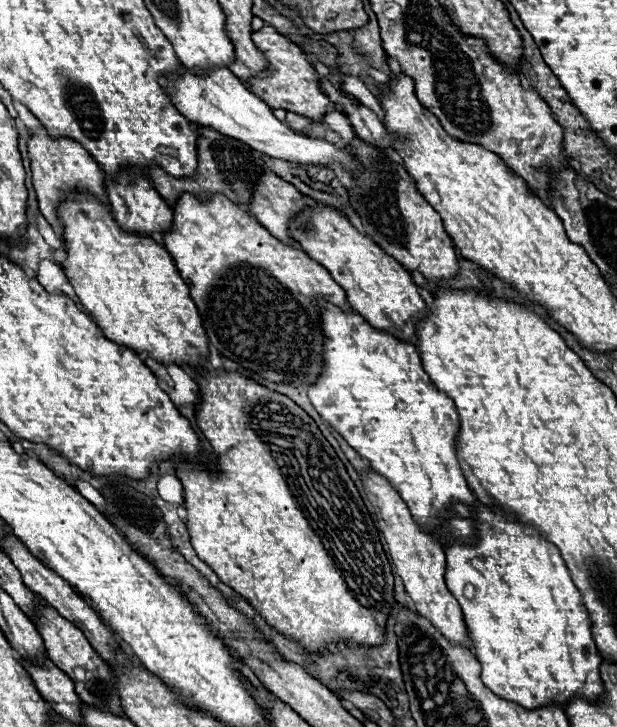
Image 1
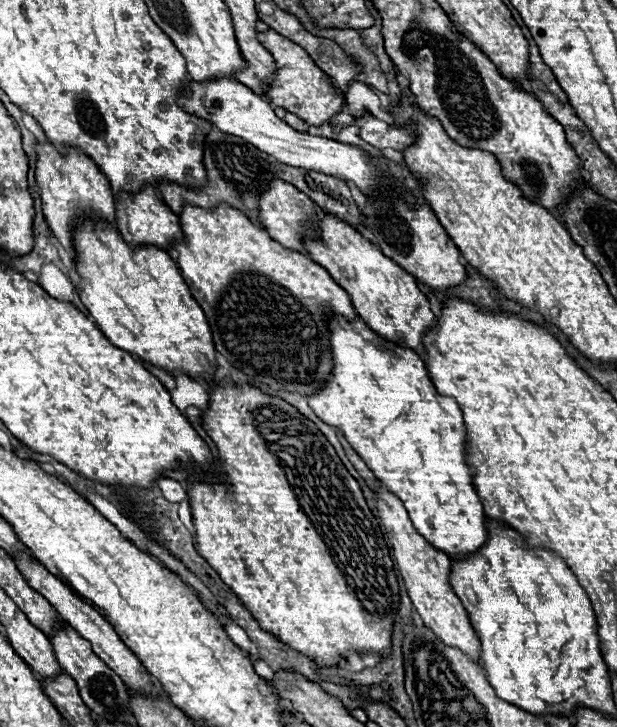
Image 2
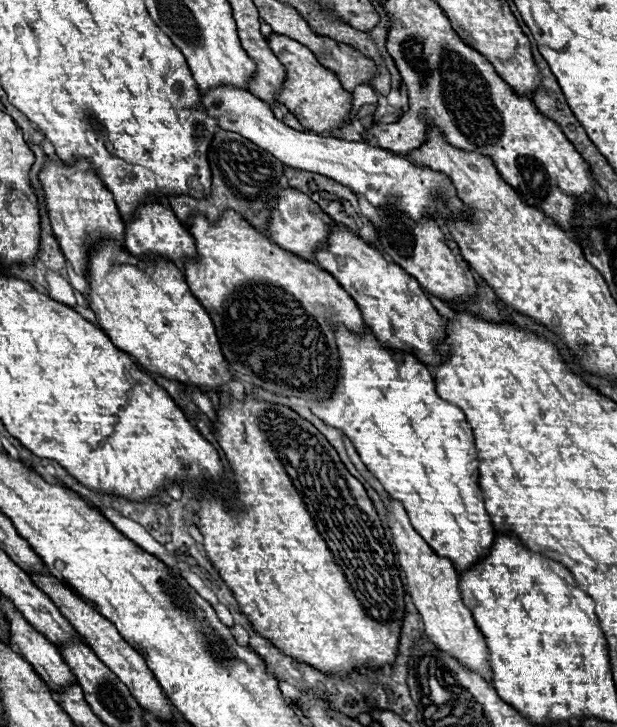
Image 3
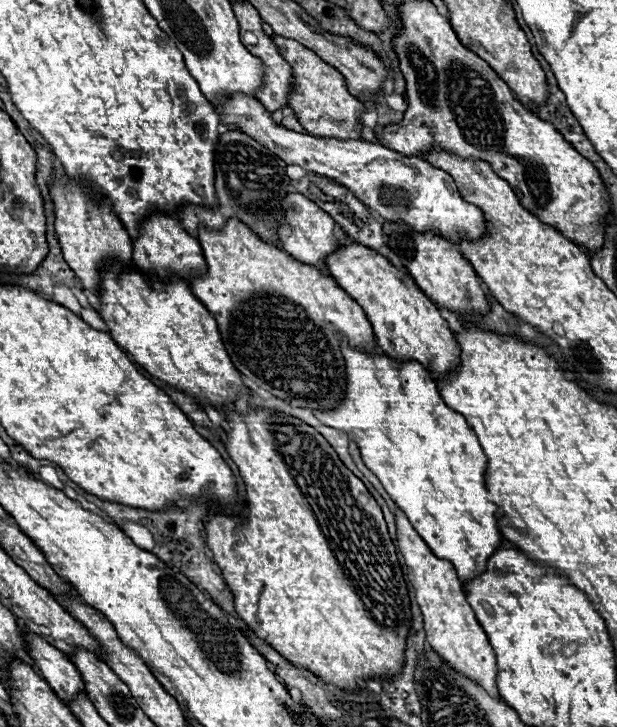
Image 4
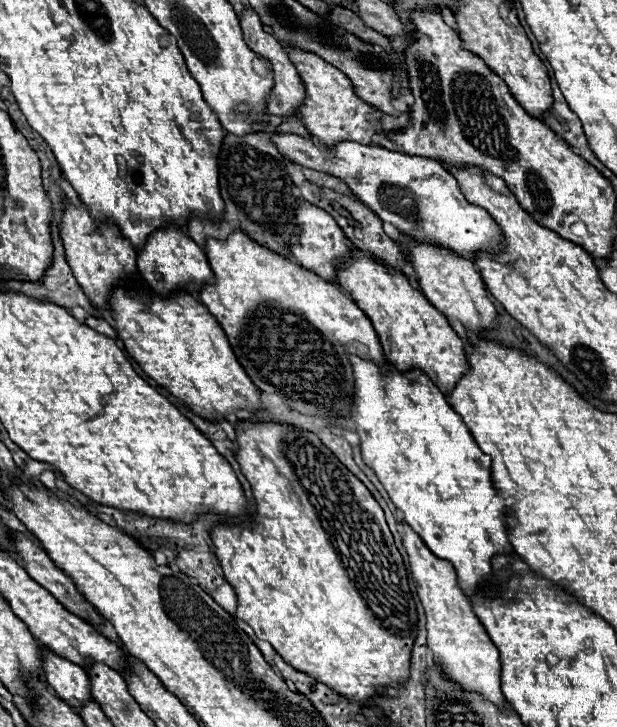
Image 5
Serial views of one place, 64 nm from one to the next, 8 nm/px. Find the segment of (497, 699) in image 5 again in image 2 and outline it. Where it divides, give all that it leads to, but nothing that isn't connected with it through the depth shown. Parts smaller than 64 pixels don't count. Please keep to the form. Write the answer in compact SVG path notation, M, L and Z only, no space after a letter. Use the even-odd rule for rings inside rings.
M384 486L374 488L374 500L376 500L376 508L378 514L382 518L382 524L386 528L386 534L392 542L392 550L394 550L394 558L398 564L398 570L404 578L408 596L414 604L414 608L418 610L418 614L422 616L424 624L446 644L446 646L456 646L460 648L464 654L468 654L472 660L480 662L480 644L478 638L470 626L468 614L464 610L464 606L460 604L458 596L454 594L450 582L448 582L448 574L450 574L450 558L448 554L444 554L442 550L434 548L410 522L408 512L404 508L404 504L400 502L400 498L396 498L396 494L392 494L390 490L386 490Z

